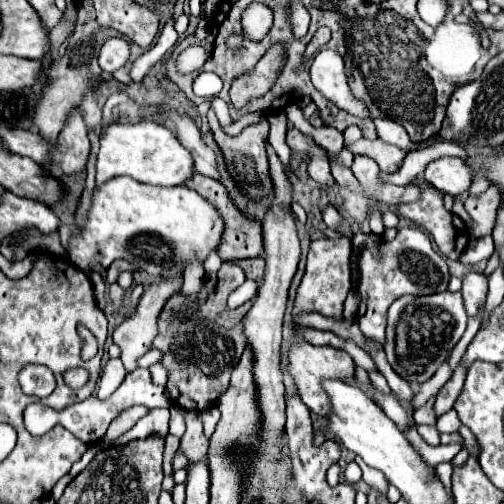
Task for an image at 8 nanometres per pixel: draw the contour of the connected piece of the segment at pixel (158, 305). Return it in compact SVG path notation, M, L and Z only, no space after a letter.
M182 277L150 285L140 297L136 313L116 327L112 337L122 351L120 359L126 371L134 371L138 367L136 363L138 357L142 357L148 349L152 349L152 339L158 335L158 315L166 305L168 297L180 291L180 285Z

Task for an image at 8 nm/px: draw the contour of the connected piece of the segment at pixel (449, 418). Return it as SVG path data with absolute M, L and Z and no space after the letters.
M450 409L450 411L446 411L444 415L440 415L438 421L436 421L436 427L438 427L438 431L442 431L442 433L454 433L454 431L458 431L460 419L458 419L456 411Z

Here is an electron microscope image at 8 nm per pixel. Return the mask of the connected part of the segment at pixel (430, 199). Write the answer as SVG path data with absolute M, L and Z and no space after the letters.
M414 179L422 187L422 197L414 203L396 205L396 213L418 225L422 225L434 239L442 257L458 259L466 249L466 231L462 229L462 239L454 229L454 215L444 209L442 195L432 189L424 179Z

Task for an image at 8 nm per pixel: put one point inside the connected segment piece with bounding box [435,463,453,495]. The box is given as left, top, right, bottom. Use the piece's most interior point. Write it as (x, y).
(444, 470)

